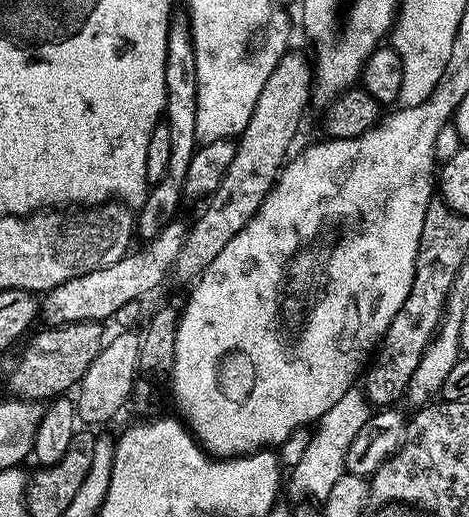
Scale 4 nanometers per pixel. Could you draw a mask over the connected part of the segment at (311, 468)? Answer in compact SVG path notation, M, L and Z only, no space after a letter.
M353 387L338 400L337 404L319 417L313 435L304 447L289 481L289 491L295 497L307 495L322 501L327 497L330 488L338 479L346 474L346 455L351 447L351 442L361 427L371 416L371 405L362 392Z

